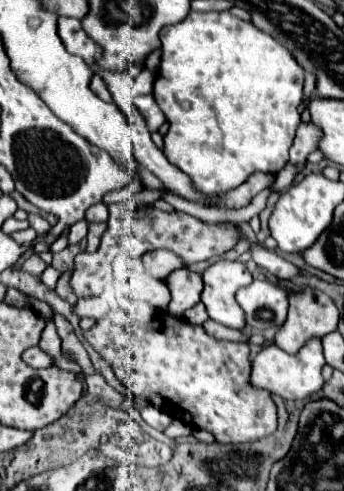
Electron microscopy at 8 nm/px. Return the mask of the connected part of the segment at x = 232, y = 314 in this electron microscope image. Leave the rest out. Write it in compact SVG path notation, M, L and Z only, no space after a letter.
M217 261L203 273L203 295L201 301L207 307L207 313L213 321L231 327L231 329L243 329L245 317L243 309L235 301L237 289L249 285L253 277L249 279L249 269L243 263L231 263L231 261Z

